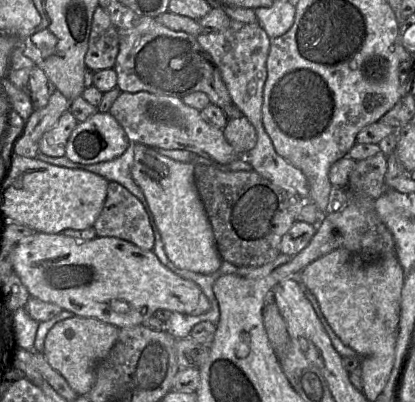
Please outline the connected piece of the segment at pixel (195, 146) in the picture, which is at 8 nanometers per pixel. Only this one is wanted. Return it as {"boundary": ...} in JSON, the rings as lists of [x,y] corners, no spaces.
{"boundary":[[[121,92],[108,111],[124,129],[131,143],[154,149],[185,150],[221,164],[229,164],[245,155],[238,155],[227,142],[222,129],[206,122],[201,111],[186,105],[180,98],[153,94]]]}

